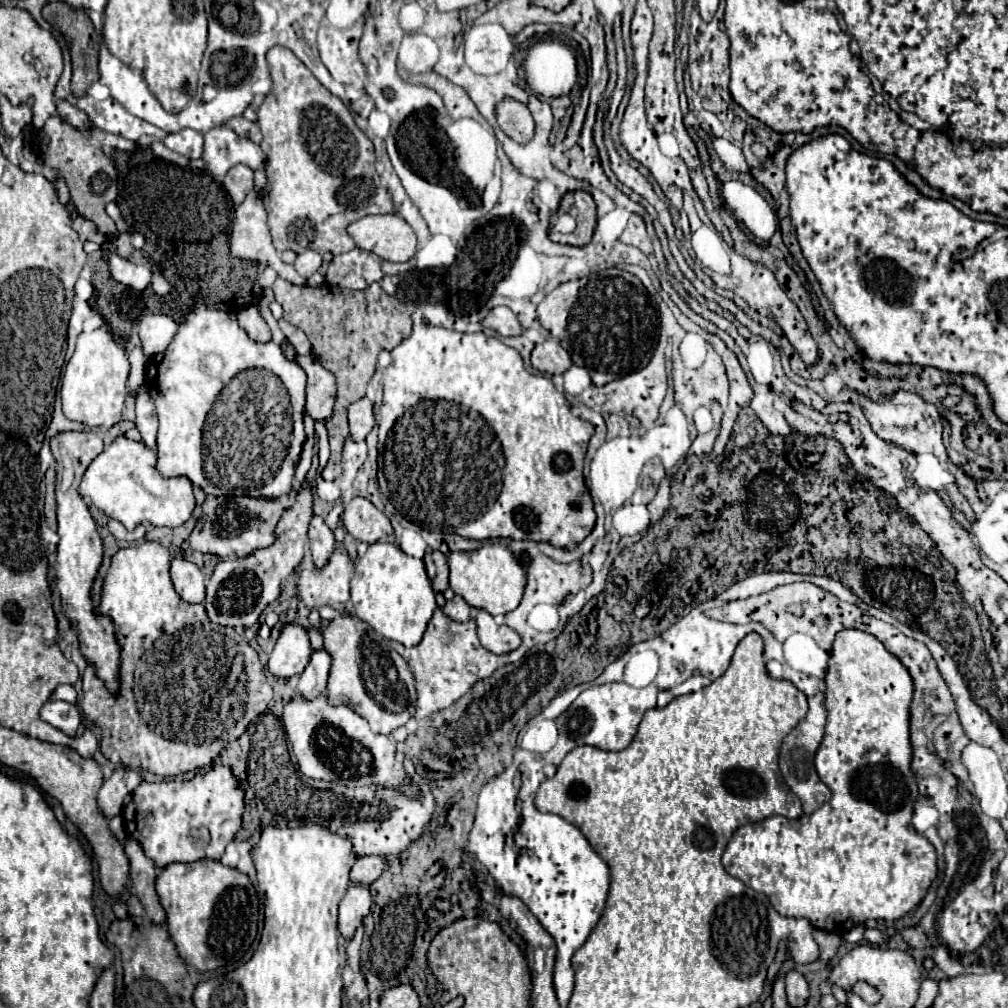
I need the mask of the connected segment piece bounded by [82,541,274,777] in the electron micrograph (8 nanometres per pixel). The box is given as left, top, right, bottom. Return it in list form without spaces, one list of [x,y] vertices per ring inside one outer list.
[[[144,541],[120,549],[112,557],[96,613],[108,617],[116,629],[116,641],[122,651],[118,671],[120,689],[112,695],[106,683],[98,677],[96,667],[88,665],[82,675],[82,711],[86,719],[100,725],[100,749],[112,763],[122,763],[130,769],[140,767],[162,777],[210,767],[226,743],[238,739],[248,723],[262,715],[272,701],[274,691],[258,661],[258,653],[250,649],[234,629],[214,625],[208,619],[204,605],[186,603],[174,591],[170,579],[170,553],[164,545]]]

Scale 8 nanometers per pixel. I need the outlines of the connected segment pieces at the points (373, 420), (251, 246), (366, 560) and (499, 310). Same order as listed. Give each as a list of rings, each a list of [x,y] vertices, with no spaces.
[[[362,397],[362,399],[354,401],[348,407],[348,423],[350,423],[350,437],[354,441],[366,439],[366,435],[378,423],[378,417],[374,413],[374,403],[368,397]]]
[[[248,193],[248,197],[242,201],[242,205],[236,209],[236,217],[234,217],[234,227],[232,227],[232,235],[230,235],[230,253],[238,259],[252,260],[256,262],[265,262],[272,267],[279,277],[294,283],[296,285],[305,285],[306,279],[298,275],[293,265],[285,264],[270,239],[268,233],[268,223],[266,223],[266,209],[262,205],[262,199],[258,197],[258,193]]]
[[[374,543],[366,549],[350,581],[350,605],[356,617],[404,647],[414,647],[422,641],[436,609],[434,589],[428,581],[422,559],[406,555],[394,543]]]
[[[494,307],[488,313],[488,317],[482,321],[482,325],[494,329],[502,337],[516,337],[516,335],[522,335],[524,333],[524,329],[518,323],[516,315],[508,307]]]

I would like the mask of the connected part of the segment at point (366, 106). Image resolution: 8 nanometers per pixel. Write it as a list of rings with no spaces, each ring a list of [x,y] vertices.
[[[362,93],[362,97],[360,97],[360,99],[356,99],[350,107],[352,107],[352,111],[356,111],[360,117],[368,117],[368,115],[370,115],[370,111],[374,109],[374,101],[370,99],[370,95]]]

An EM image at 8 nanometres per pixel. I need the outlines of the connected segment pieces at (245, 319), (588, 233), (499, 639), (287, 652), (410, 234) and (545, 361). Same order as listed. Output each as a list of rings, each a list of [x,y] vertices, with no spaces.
[[[248,307],[248,309],[240,311],[238,313],[238,323],[248,333],[248,337],[254,339],[256,343],[270,341],[270,329],[268,329],[266,321],[262,319],[262,315],[258,313],[256,307]]]
[[[568,191],[560,201],[558,213],[572,215],[576,219],[578,227],[574,233],[552,235],[552,239],[558,243],[576,245],[576,247],[588,245],[594,235],[594,229],[596,229],[596,203],[594,203],[592,195],[586,191]]]
[[[480,611],[476,617],[476,625],[478,625],[480,643],[488,651],[502,655],[502,653],[510,653],[520,647],[518,633],[514,629],[510,629],[508,625],[498,625],[490,613]]]
[[[286,623],[280,631],[274,651],[270,653],[268,669],[276,677],[300,675],[312,655],[308,631],[298,623]]]
[[[396,213],[362,217],[348,227],[348,233],[356,241],[356,247],[372,251],[384,261],[404,263],[416,253],[416,235]]]
[[[550,337],[544,343],[536,345],[532,351],[532,367],[540,373],[562,375],[572,367],[572,359],[568,351],[560,345],[558,339]]]

